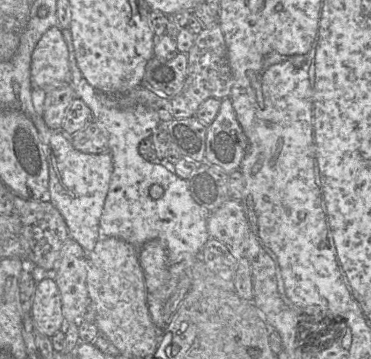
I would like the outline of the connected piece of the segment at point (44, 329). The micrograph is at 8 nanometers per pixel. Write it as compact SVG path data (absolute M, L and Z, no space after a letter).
M46 278L37 283L31 316L37 329L49 338L59 330L64 330L66 322L62 299L52 278Z

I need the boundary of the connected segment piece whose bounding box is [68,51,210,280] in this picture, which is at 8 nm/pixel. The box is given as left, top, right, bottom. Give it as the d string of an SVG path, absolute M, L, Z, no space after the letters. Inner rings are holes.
M68 51L68 59L70 84L75 93L75 98L81 99L92 111L93 122L98 124L107 137L109 153L113 159L113 172L99 224L100 239L118 238L132 244L138 250L142 244L150 240L157 239L161 241L168 256L170 275L171 277L177 277L177 280L179 280L183 274L189 272L199 257L205 243L210 239L207 230L210 211L201 207L193 199L187 180L180 178L176 173L168 171L161 165L149 163L139 154L140 142L151 137L153 131L161 122L157 112L143 105L137 105L131 108L104 106L100 100L100 94L104 93L98 92L87 83L78 68L74 51ZM153 185L159 185L163 188L163 195L158 199L152 198L149 194L150 188Z

